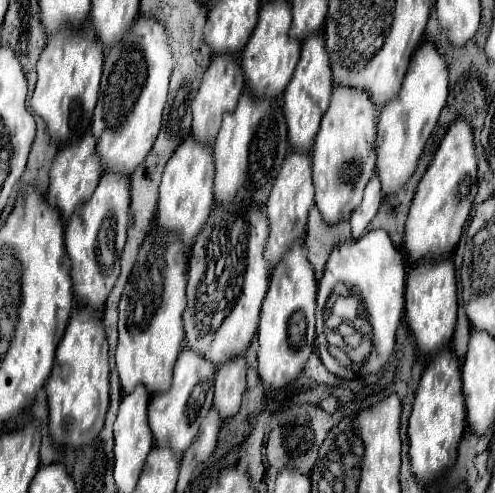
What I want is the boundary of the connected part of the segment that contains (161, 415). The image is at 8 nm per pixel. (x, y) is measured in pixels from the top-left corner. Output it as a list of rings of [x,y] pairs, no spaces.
[[[184,346],[182,352],[178,354],[178,360],[176,360],[176,366],[174,366],[174,376],[172,376],[172,386],[166,390],[166,392],[158,392],[150,398],[150,404],[148,404],[148,424],[154,432],[154,438],[156,438],[156,444],[170,444],[170,448],[174,448],[174,452],[180,456],[188,446],[190,442],[196,438],[198,434],[198,420],[190,420],[188,416],[188,398],[194,390],[196,384],[200,384],[202,380],[208,380],[212,378],[212,374],[216,372],[216,366],[206,362],[200,354],[196,354],[192,348]]]

